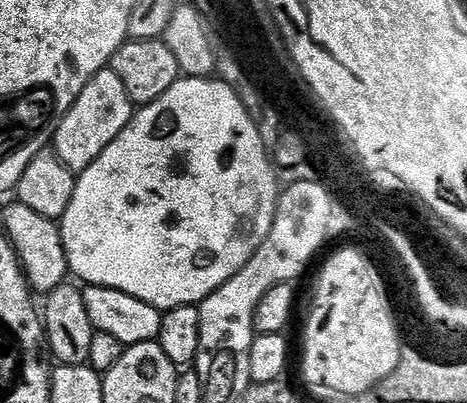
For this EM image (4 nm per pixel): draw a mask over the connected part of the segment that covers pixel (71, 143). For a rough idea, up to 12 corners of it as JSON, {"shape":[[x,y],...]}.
{"shape":[[112,67],[96,72],[51,141],[75,174],[133,121]]}

